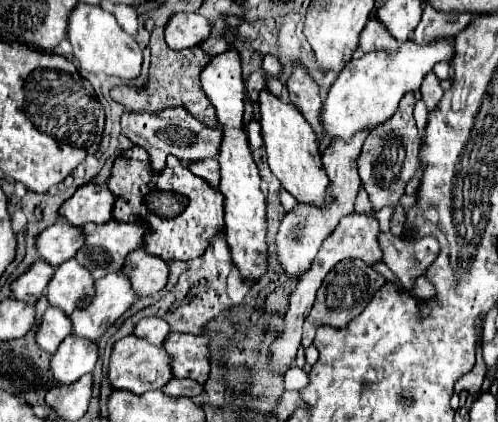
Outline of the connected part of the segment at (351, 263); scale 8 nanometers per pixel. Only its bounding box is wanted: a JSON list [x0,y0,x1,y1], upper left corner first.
[303,259,385,347]

